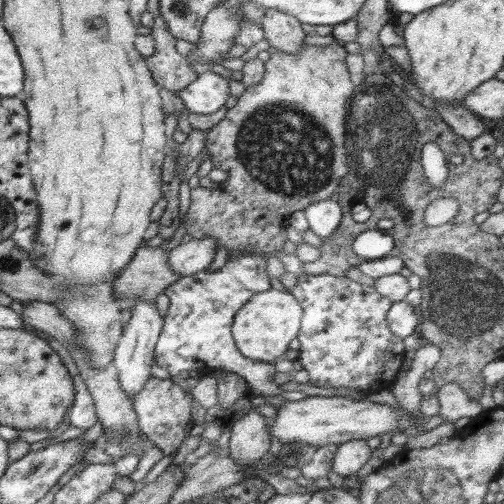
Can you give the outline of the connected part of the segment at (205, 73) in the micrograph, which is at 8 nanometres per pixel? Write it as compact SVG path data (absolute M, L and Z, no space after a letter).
M200 69L198 78L177 92L190 113L212 114L224 107L230 98L229 80L207 69Z

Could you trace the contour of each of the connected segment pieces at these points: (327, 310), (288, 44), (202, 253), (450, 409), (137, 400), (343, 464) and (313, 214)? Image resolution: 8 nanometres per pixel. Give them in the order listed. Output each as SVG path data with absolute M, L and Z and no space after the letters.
M302 274L288 290L303 311L298 332L299 361L309 372L310 384L324 388L350 388L366 395L390 389L404 362L406 347L387 326L392 301L345 274Z
M274 8L259 10L261 13L260 25L264 29L264 36L271 48L286 54L298 54L304 48L306 33L301 22L290 14L284 14Z
M186 238L183 243L169 250L168 266L178 276L192 276L205 270L215 258L215 241Z
M444 384L439 388L436 397L440 404L440 418L444 424L461 425L466 421L475 419L483 411L481 405L470 400L458 384Z
M156 377L148 378L148 382L142 386L142 390L130 398L134 411L138 419L138 426L142 433L156 446L160 448L161 452L165 455L173 455L177 453L178 447L182 444L182 440L189 436L189 423L192 416L192 402L195 400L189 390L184 390L180 385L174 383L170 379L160 379Z
M352 439L340 443L333 461L332 470L336 474L340 474L340 476L356 474L370 460L372 453L364 439Z
M336 198L310 204L304 215L308 219L310 229L320 239L329 238L340 227L343 218L341 207L337 204Z

